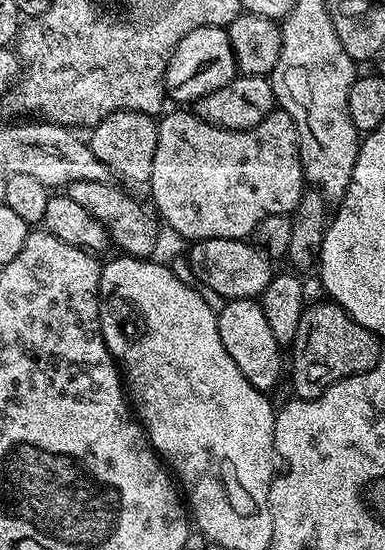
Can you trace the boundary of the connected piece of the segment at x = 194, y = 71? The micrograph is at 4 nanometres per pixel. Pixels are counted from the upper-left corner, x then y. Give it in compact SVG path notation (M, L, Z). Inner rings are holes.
M198 27L193 33L181 37L181 41L175 46L174 53L167 66L167 77L165 80L165 91L168 96L176 99L176 104L191 105L196 99L213 93L213 89L221 89L221 85L229 85L229 81L235 78L237 68L235 66L235 54L233 45L229 41L226 30L222 27Z

